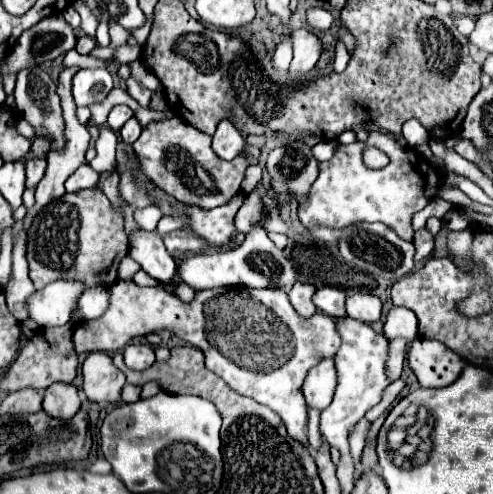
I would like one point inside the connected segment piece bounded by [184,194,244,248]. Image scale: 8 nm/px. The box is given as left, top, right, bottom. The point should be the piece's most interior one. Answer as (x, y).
(216, 226)

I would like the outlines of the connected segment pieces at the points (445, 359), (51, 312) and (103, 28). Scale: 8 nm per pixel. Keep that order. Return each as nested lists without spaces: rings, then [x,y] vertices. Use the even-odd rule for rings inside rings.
[[[416,338],[408,348],[408,366],[422,388],[444,388],[460,376],[466,362],[442,342]]]
[[[64,278],[50,282],[42,290],[30,294],[28,318],[41,328],[68,324],[72,318],[72,310],[84,289],[82,282],[64,282]]]
[[[101,21],[96,30],[95,35],[96,44],[99,47],[107,47],[110,45],[109,25],[106,21]]]

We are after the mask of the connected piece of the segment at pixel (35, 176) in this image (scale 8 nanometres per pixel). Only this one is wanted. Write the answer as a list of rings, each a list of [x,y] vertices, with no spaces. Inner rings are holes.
[[[28,158],[24,164],[26,164],[26,186],[34,188],[44,176],[46,160],[42,160],[42,158]]]

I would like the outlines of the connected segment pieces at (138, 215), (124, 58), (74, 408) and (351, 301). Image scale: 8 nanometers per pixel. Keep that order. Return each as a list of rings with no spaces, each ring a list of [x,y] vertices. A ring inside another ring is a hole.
[[[148,206],[143,209],[136,209],[134,219],[141,229],[146,231],[154,231],[163,214],[160,209],[155,206]]]
[[[125,43],[116,50],[114,54],[115,62],[120,65],[129,64],[130,62],[138,60],[141,53],[142,48],[138,45],[132,47]]]
[[[52,384],[44,390],[42,410],[52,418],[72,418],[80,408],[80,396],[74,384]]]
[[[354,294],[346,298],[346,314],[356,320],[376,322],[380,320],[380,310],[382,310],[382,302],[378,296]]]

